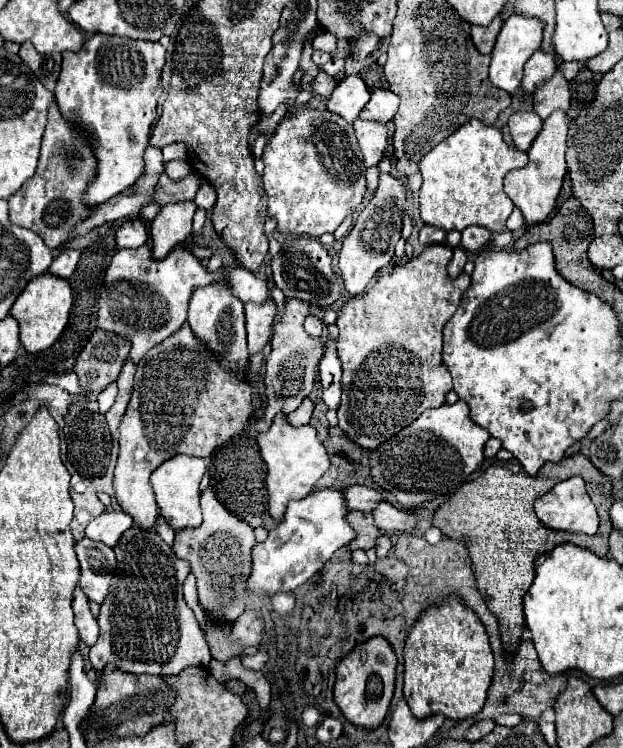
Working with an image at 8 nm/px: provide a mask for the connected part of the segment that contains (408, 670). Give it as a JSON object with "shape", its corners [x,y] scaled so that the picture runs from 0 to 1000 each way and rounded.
{"shape":[[[734,801],[685,814],[650,857],[650,934],[669,961],[711,956],[727,964],[775,951],[795,897],[791,870],[775,833]]]}

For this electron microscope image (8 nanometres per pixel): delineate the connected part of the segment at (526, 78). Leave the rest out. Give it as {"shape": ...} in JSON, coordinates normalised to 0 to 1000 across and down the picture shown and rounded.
{"shape":[[[859,68],[852,79],[843,84],[839,106],[836,106],[836,122],[843,127],[852,127],[865,114],[872,114],[884,100],[891,98],[891,79],[881,71]]]}

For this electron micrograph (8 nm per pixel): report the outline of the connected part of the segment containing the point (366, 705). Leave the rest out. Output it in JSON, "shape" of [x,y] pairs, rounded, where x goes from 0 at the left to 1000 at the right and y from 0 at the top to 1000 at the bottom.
{"shape":[[[599,852],[570,865],[541,892],[538,910],[538,940],[544,943],[554,961],[573,975],[599,977],[605,975],[628,945],[631,918],[634,918],[634,892],[637,881],[628,862],[615,852]]]}

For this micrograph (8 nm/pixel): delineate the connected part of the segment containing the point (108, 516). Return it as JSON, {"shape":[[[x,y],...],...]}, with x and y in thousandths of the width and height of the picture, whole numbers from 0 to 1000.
{"shape":[[[169,683],[162,689],[156,689],[136,707],[136,715],[152,721],[152,723],[165,723],[175,731],[185,731],[185,726],[191,723],[191,718],[197,715],[197,710],[204,710],[213,702],[213,691],[201,683]]]}

